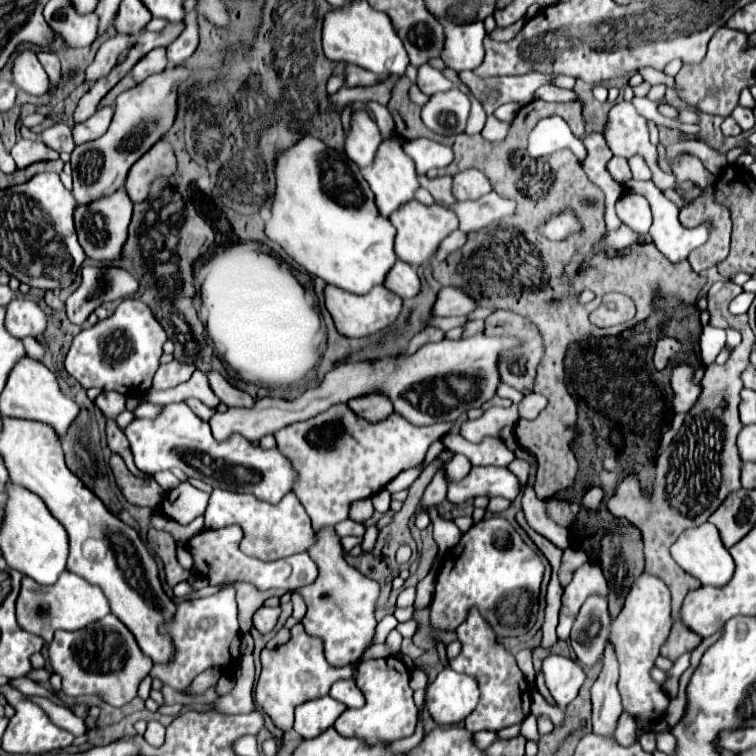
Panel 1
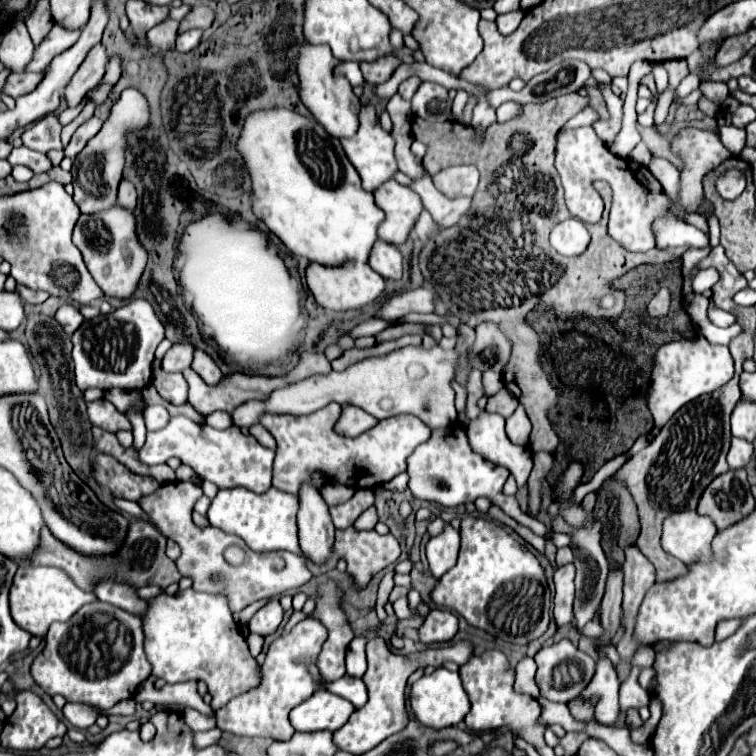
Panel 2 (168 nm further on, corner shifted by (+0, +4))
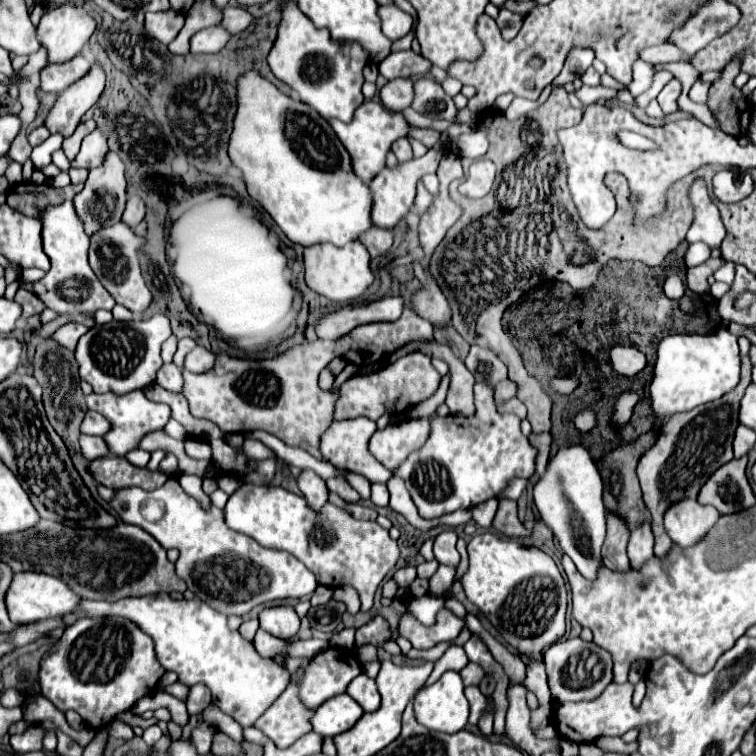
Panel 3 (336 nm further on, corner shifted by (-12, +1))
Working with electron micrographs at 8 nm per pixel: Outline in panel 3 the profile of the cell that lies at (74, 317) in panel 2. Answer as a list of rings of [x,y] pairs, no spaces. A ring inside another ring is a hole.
[[[66,323],[66,325],[62,325],[62,327],[54,333],[54,339],[56,339],[60,345],[68,347],[68,349],[76,349],[78,339],[80,339],[86,331],[88,331],[88,327],[82,325],[82,323]]]

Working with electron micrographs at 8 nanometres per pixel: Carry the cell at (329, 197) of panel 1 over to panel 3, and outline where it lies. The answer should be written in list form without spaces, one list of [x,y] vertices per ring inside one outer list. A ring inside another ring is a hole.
[[[248,73],[244,79],[240,79],[238,99],[240,107],[230,137],[228,155],[232,163],[242,169],[250,197],[270,213],[270,217],[292,243],[302,247],[312,247],[318,243],[344,247],[352,241],[358,241],[364,231],[372,229],[372,193],[368,185],[364,185],[354,173],[346,147],[340,143],[324,117],[320,117],[302,101],[280,93],[270,81],[256,73]]]

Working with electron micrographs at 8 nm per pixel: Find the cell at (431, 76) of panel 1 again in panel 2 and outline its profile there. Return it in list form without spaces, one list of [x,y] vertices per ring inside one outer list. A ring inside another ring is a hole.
[[[412,76],[412,78],[408,78],[408,80],[404,80],[404,82],[400,84],[398,94],[400,94],[404,100],[410,100],[410,98],[414,96],[414,92],[418,90],[418,86],[420,86],[420,78]]]

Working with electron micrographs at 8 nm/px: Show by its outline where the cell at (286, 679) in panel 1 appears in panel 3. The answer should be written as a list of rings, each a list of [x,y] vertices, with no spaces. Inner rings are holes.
[[[298,667],[286,691],[272,703],[272,707],[254,723],[256,729],[260,729],[268,739],[272,739],[280,749],[290,747],[294,741],[298,741],[302,735],[312,731],[310,717],[312,709],[308,709],[300,699],[300,679],[304,667]]]

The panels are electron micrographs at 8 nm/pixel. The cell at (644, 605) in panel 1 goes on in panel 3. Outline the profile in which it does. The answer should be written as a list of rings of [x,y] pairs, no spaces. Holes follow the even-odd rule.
[[[644,523],[644,527],[638,527],[638,531],[630,533],[628,557],[630,557],[630,565],[634,571],[640,571],[644,563],[654,557],[652,547],[654,547],[654,535],[650,529],[650,523]]]

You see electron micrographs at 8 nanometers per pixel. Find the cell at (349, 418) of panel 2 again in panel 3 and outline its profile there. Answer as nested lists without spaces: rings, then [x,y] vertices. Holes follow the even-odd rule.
[[[356,417],[356,419],[348,419],[348,421],[336,421],[332,423],[332,427],[324,433],[320,451],[326,459],[330,459],[332,465],[338,467],[346,467],[358,475],[364,475],[368,481],[372,483],[386,483],[392,477],[392,471],[384,469],[382,463],[378,463],[370,451],[368,451],[368,439],[372,437],[372,433],[376,431],[376,421],[368,419],[368,417]]]

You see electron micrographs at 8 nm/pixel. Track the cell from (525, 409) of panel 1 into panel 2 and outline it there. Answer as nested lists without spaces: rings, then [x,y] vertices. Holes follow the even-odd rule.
[[[518,406],[516,412],[506,418],[506,436],[510,438],[512,444],[520,444],[520,446],[528,446],[528,436],[530,436],[530,420],[524,414],[524,408]]]

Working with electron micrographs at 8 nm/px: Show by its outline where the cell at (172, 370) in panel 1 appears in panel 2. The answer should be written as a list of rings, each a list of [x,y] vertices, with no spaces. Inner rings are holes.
[[[184,342],[172,344],[172,348],[162,358],[162,370],[166,370],[166,372],[182,372],[184,368],[190,366],[192,352],[194,352],[194,348],[190,344],[184,344]]]

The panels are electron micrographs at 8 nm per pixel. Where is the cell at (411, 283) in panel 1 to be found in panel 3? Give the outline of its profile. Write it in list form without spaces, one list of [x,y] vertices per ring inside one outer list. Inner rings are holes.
[[[372,227],[372,231],[368,231],[368,235],[362,235],[360,241],[364,243],[364,247],[368,249],[368,253],[378,259],[382,255],[386,255],[390,249],[392,249],[392,233],[390,231],[384,231],[384,229],[378,229],[378,227]]]

